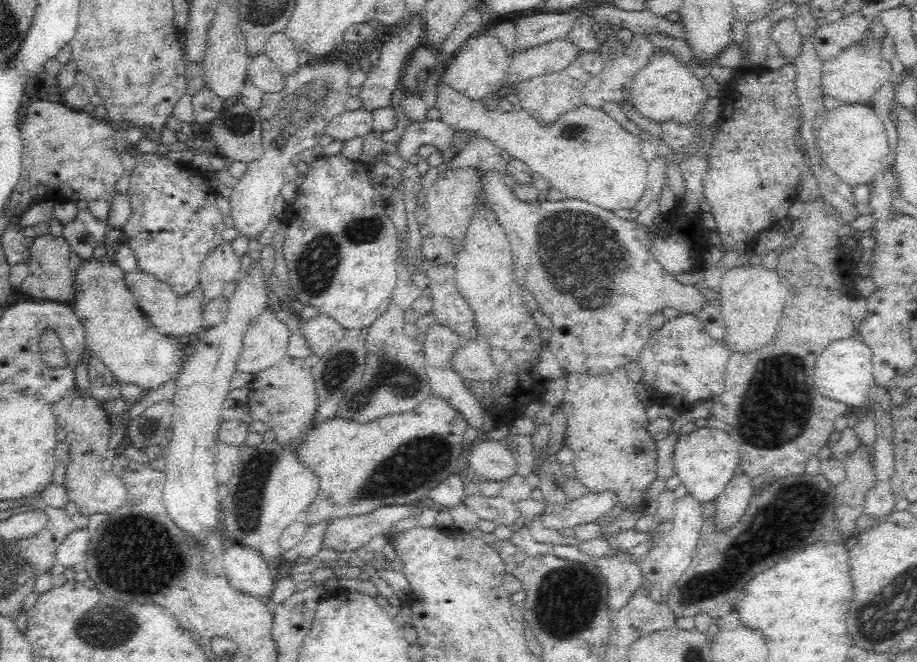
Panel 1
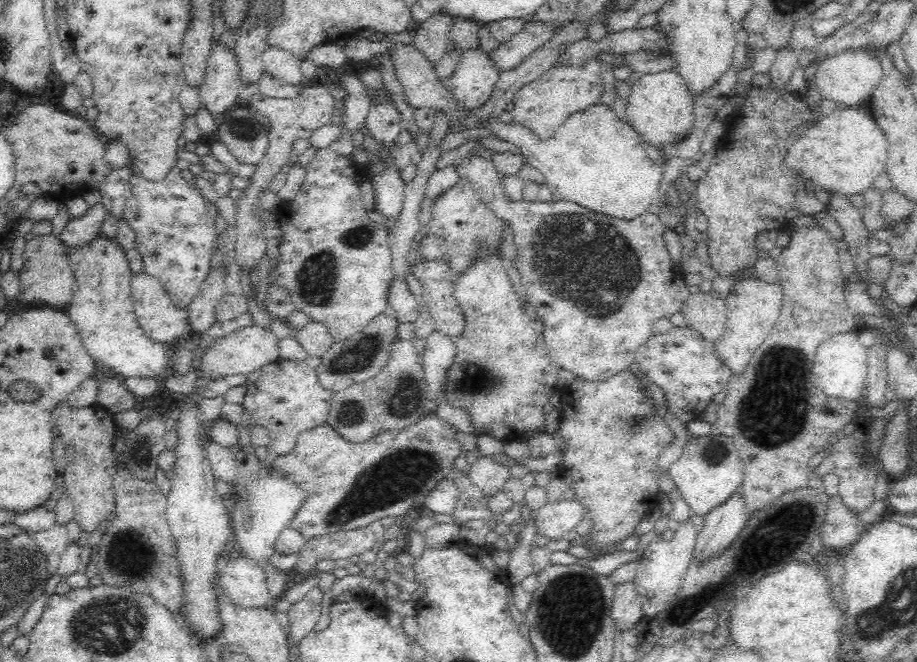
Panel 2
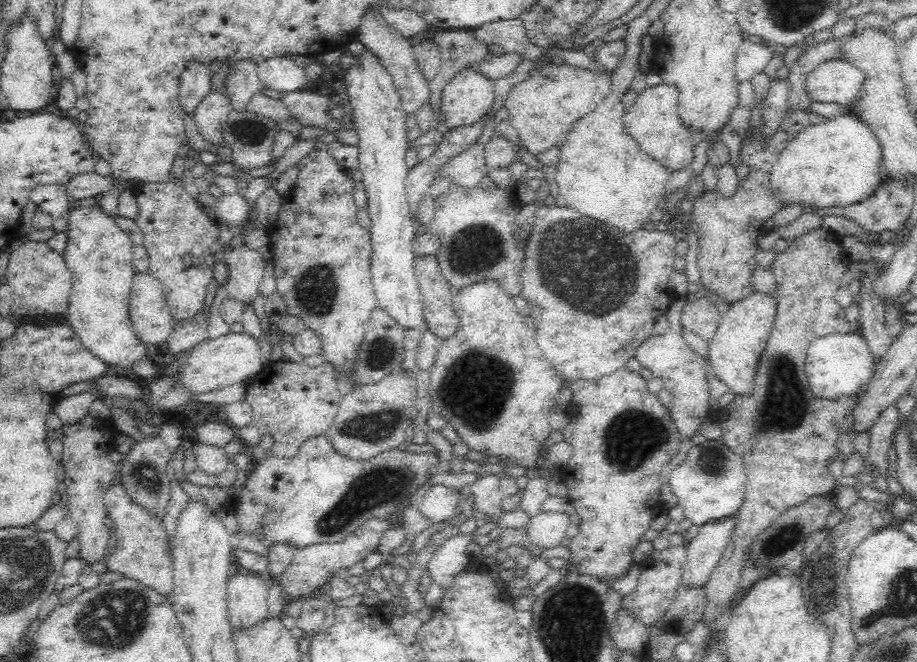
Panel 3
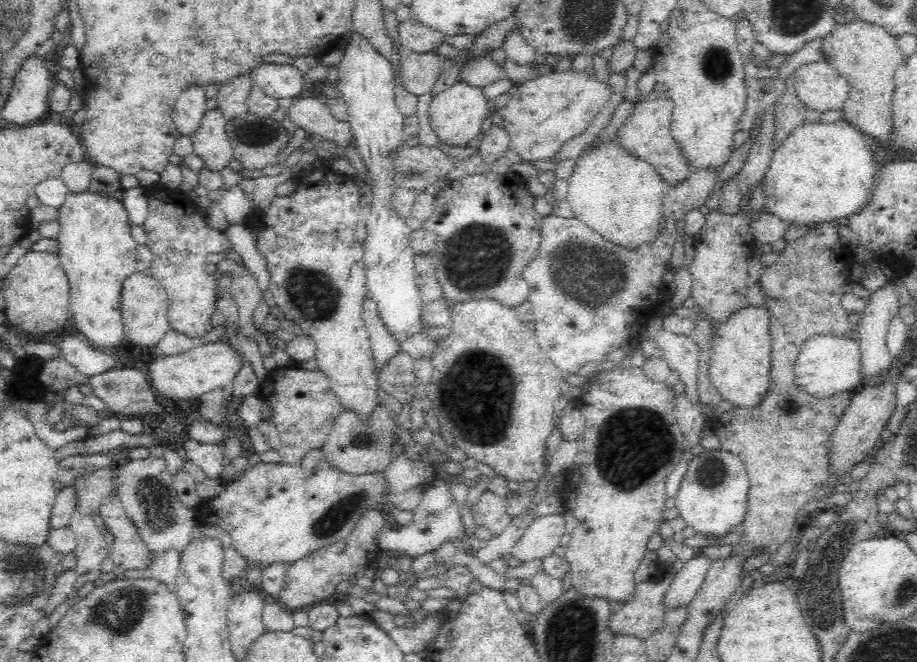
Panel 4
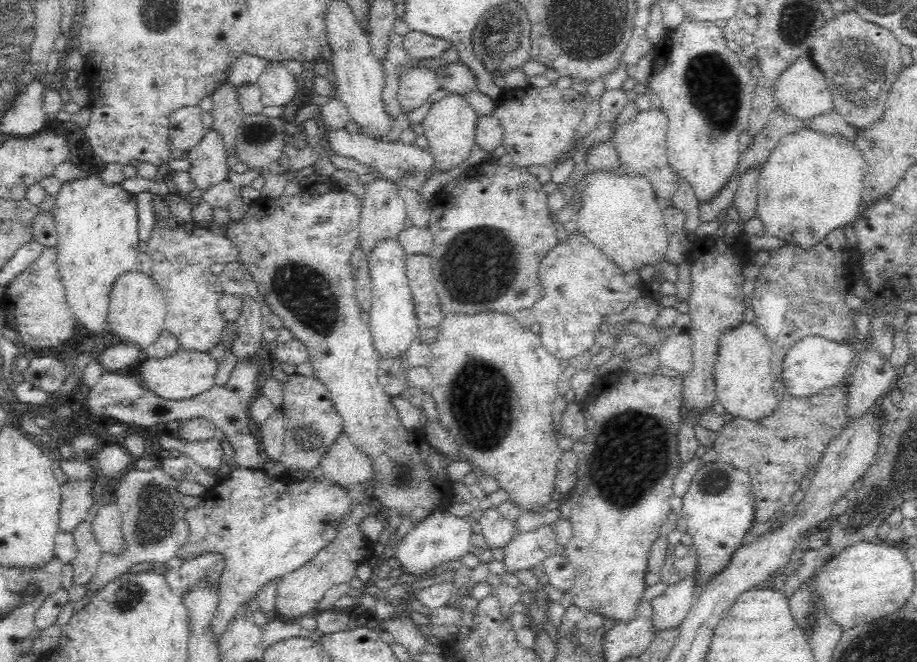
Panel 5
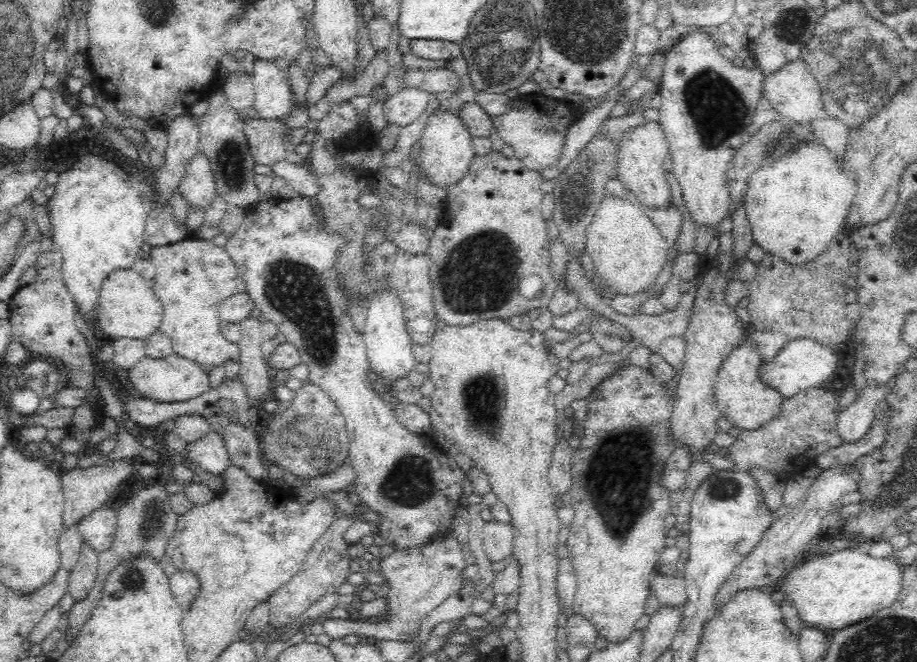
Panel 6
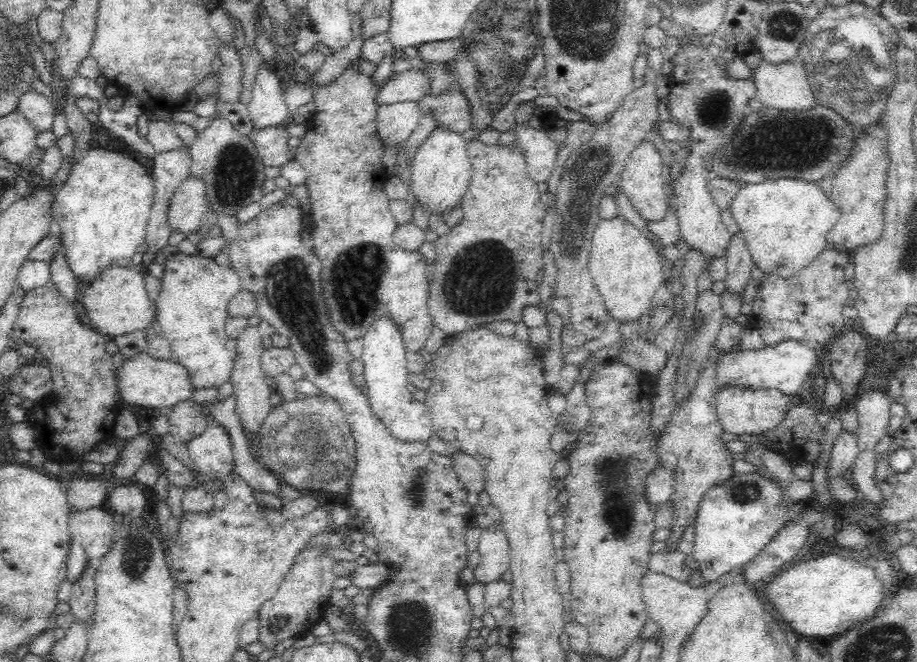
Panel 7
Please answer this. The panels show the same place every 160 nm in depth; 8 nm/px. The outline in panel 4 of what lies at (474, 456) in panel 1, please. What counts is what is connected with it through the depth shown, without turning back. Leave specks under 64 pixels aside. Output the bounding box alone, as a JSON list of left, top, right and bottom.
[474,489,511,536]

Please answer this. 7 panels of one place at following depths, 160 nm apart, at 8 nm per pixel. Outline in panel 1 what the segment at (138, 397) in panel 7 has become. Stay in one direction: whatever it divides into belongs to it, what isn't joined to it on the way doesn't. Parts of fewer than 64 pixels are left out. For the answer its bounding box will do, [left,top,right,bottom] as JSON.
[237,308,292,374]

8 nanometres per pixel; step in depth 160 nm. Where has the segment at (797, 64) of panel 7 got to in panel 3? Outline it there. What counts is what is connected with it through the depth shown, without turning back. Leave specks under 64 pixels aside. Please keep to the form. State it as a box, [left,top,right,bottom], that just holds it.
[806,58,866,109]

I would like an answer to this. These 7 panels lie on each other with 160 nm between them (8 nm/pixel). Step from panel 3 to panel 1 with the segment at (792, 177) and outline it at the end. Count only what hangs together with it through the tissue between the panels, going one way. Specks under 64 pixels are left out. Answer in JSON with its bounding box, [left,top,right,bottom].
[817,103,890,187]

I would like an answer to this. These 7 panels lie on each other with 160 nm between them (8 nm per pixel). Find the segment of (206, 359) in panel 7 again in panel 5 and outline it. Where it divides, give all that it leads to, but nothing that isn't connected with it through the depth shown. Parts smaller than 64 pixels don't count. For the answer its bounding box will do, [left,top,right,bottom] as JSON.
[146,220,240,353]

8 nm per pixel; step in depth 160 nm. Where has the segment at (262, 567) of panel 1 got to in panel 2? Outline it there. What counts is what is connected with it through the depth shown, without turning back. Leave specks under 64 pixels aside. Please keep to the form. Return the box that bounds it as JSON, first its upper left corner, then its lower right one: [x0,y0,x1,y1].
[218,554,273,608]

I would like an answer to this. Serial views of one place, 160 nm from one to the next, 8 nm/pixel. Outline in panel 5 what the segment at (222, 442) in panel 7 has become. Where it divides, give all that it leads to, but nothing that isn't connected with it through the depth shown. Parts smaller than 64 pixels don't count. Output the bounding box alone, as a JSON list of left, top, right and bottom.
[174,436,224,473]

